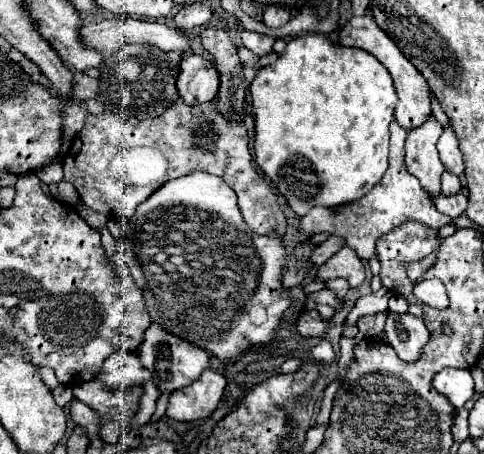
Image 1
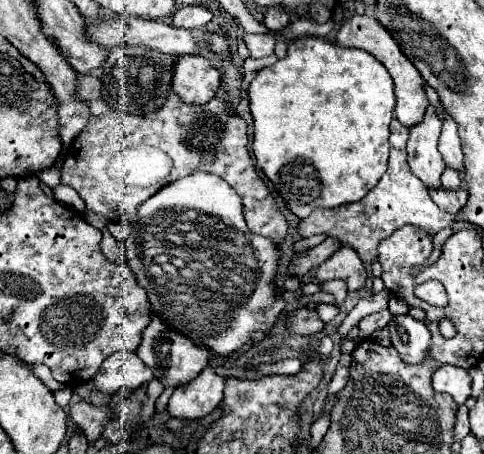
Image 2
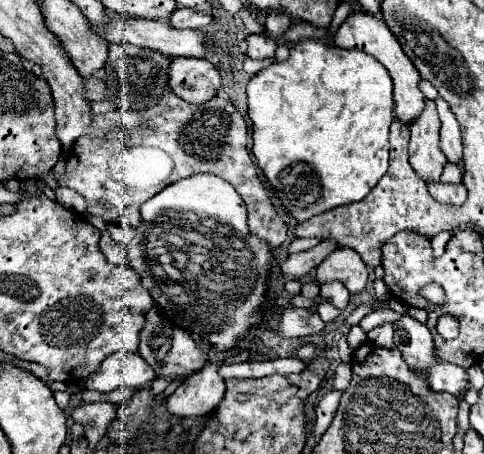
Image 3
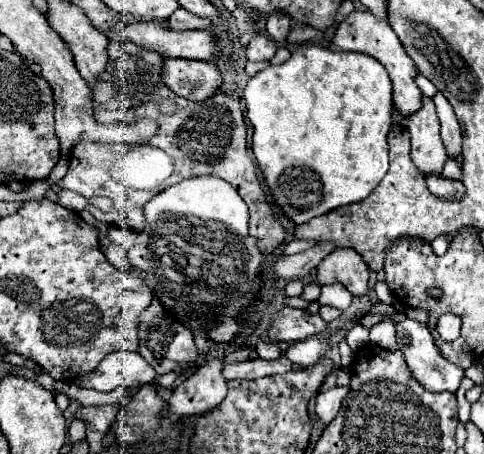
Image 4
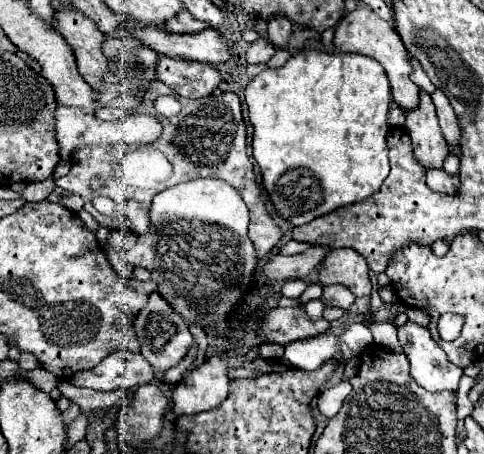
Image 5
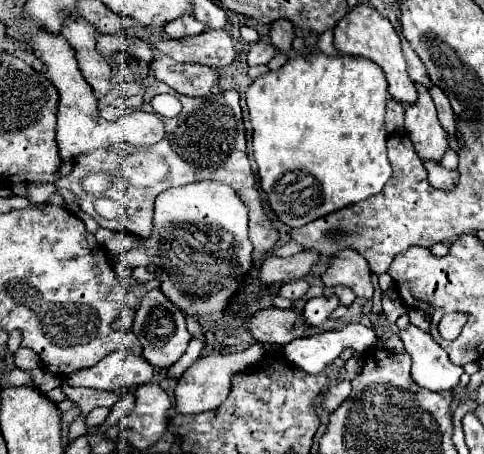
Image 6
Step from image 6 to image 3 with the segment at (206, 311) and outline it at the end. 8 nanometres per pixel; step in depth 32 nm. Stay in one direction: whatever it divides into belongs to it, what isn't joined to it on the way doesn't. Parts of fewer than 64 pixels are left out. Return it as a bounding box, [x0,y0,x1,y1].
[126,174,272,350]

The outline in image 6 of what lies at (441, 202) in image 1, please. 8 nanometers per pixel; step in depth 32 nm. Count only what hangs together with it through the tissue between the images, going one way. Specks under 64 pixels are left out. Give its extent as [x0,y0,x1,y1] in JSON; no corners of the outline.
[428,164,458,190]

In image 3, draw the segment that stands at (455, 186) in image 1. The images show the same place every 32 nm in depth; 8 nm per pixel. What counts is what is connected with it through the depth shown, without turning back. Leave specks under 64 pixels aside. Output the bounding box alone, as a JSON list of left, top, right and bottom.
[440,164,462,184]

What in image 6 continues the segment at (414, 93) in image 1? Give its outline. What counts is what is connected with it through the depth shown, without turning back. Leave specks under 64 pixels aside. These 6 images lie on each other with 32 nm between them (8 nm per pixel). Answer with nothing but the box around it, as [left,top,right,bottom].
[334,4,418,104]

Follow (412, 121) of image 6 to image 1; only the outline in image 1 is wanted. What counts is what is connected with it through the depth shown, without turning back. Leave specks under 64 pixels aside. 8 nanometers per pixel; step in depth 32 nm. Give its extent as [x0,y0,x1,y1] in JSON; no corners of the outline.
[406,116,444,198]

